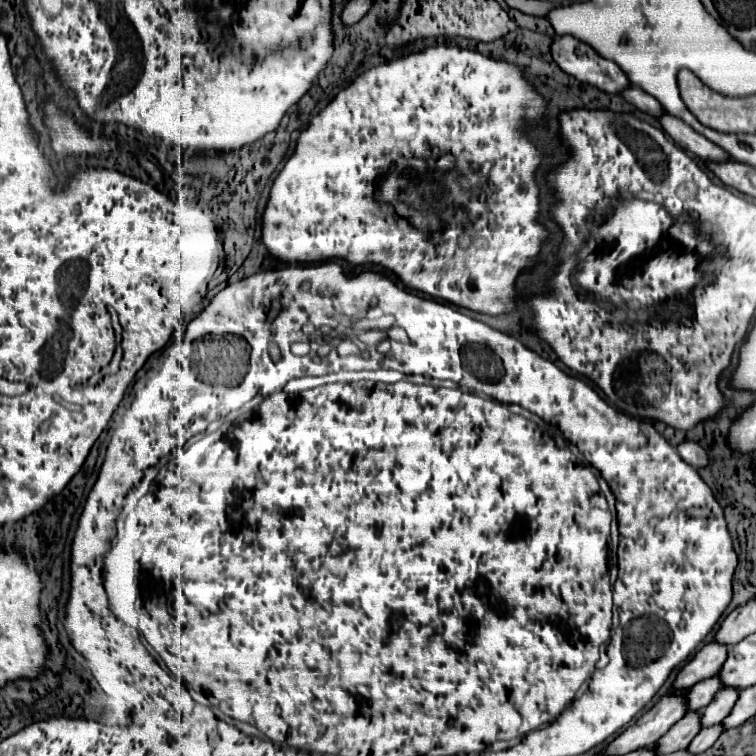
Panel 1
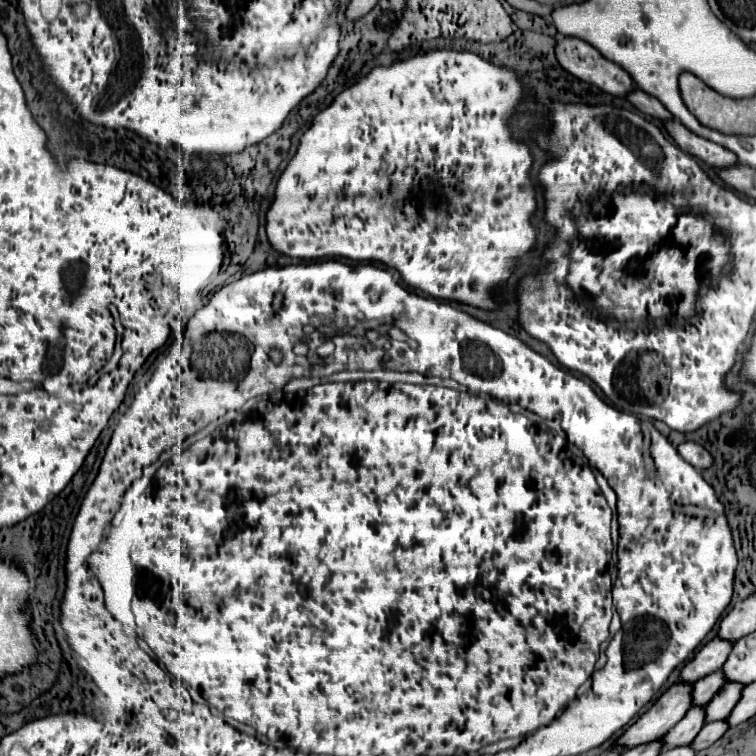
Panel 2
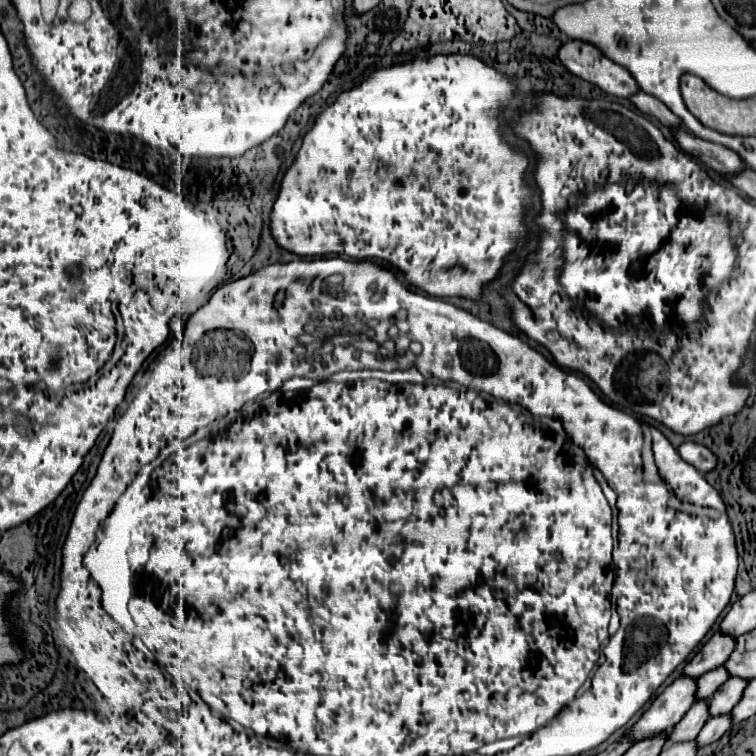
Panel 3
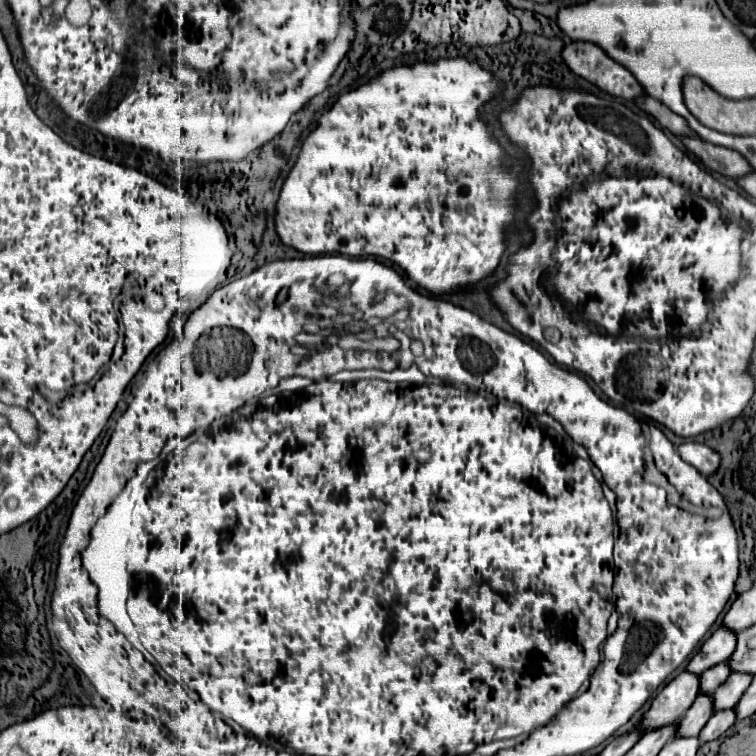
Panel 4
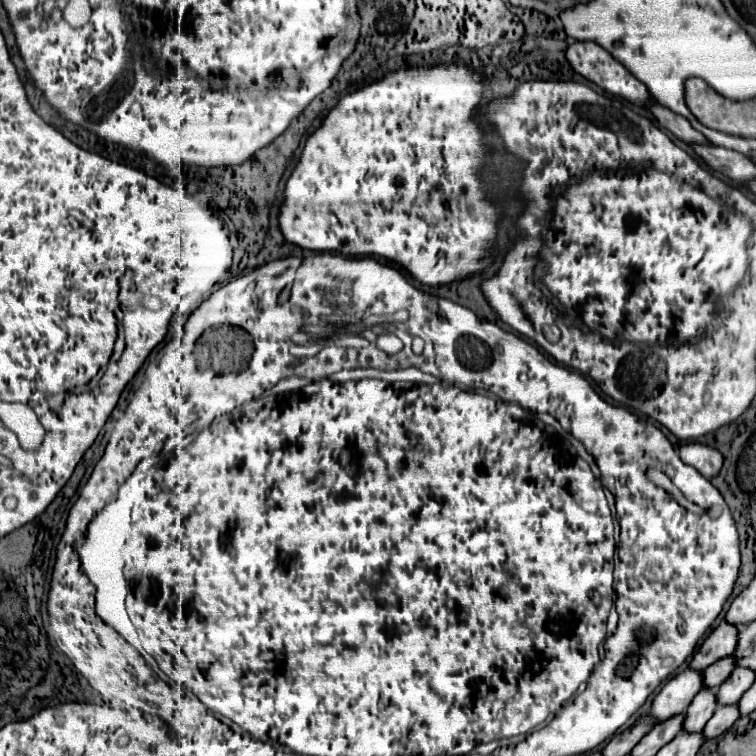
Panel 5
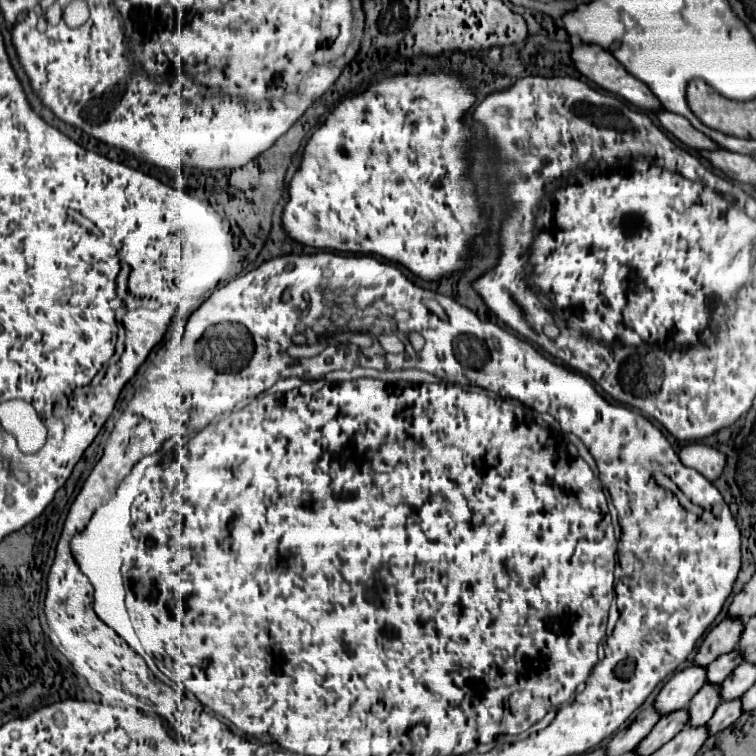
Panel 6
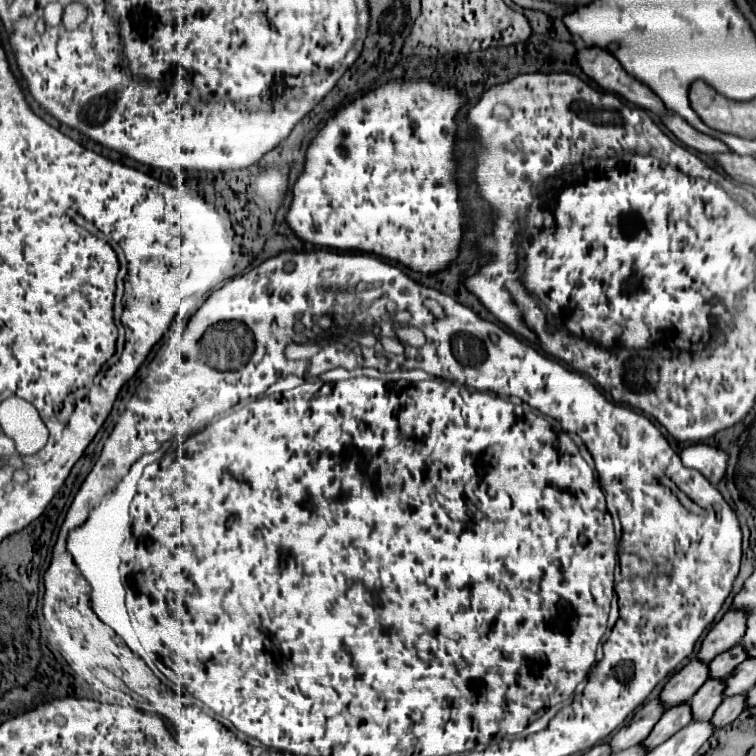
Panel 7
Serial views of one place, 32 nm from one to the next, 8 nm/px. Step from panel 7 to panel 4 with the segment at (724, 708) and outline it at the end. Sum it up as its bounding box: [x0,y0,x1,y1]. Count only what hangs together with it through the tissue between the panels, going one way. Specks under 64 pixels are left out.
[698,710,736,744]

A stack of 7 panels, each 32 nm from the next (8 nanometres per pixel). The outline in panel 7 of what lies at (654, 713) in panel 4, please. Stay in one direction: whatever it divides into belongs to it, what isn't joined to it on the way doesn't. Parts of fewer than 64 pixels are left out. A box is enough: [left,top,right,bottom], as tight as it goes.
[660,660,708,710]

